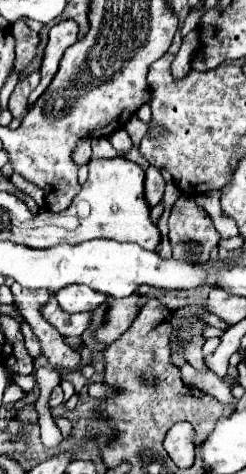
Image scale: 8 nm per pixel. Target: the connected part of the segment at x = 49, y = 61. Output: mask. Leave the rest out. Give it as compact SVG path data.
M68 18L68 20L60 20L58 24L54 24L50 28L50 38L48 38L48 46L44 52L44 60L42 60L42 80L38 84L36 90L32 90L30 94L30 104L34 104L38 100L38 96L50 86L54 74L58 72L62 54L66 52L66 48L70 48L74 42L78 40L78 24L76 20Z

